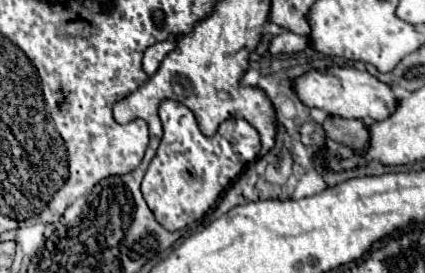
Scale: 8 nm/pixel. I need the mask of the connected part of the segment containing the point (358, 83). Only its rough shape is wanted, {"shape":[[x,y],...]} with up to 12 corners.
{"shape":[[354,67],[294,79],[304,105],[382,121],[398,107],[390,85]]}

